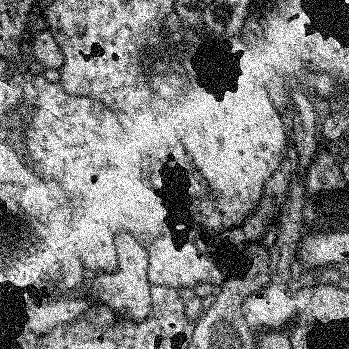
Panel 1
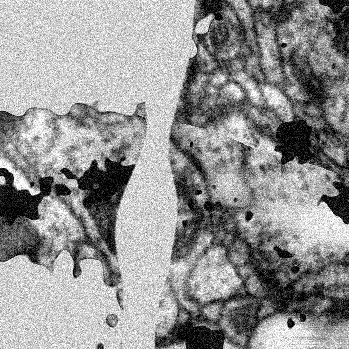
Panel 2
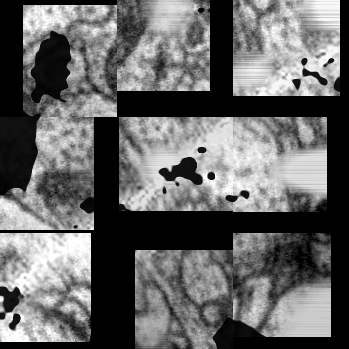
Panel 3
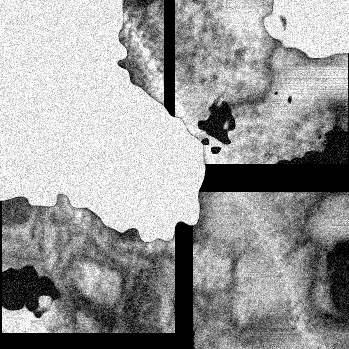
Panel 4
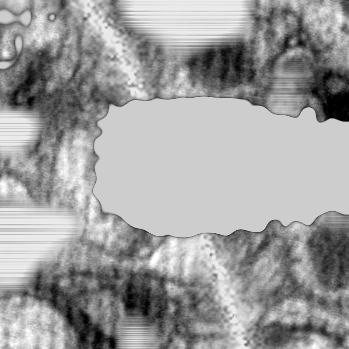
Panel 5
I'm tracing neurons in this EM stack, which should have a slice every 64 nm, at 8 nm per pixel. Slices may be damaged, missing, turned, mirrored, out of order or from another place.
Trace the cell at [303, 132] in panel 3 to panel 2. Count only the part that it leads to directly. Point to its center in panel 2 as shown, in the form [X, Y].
[274, 99]

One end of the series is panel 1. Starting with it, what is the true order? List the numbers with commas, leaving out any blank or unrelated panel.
1, 4, 5, 2, 3

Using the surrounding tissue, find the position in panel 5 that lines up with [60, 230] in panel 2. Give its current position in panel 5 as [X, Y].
[294, 234]

